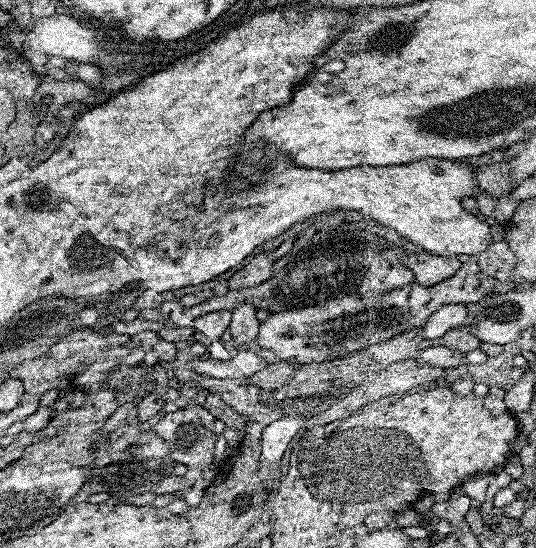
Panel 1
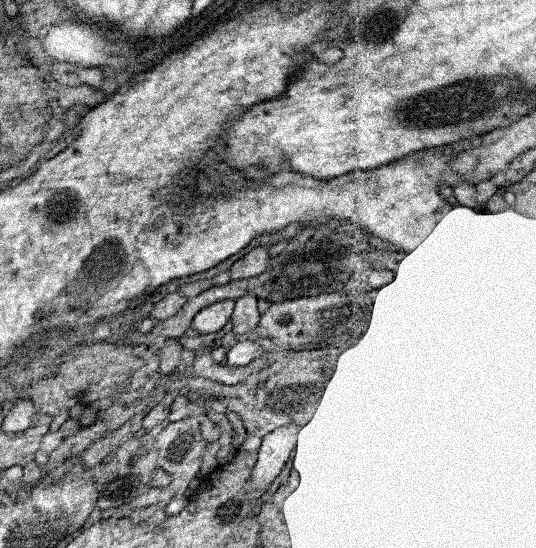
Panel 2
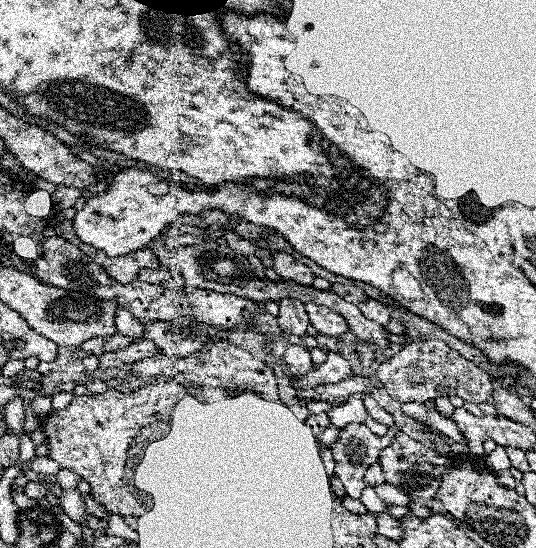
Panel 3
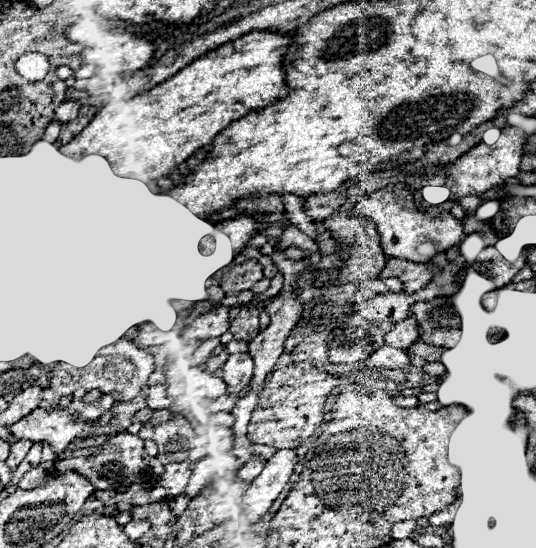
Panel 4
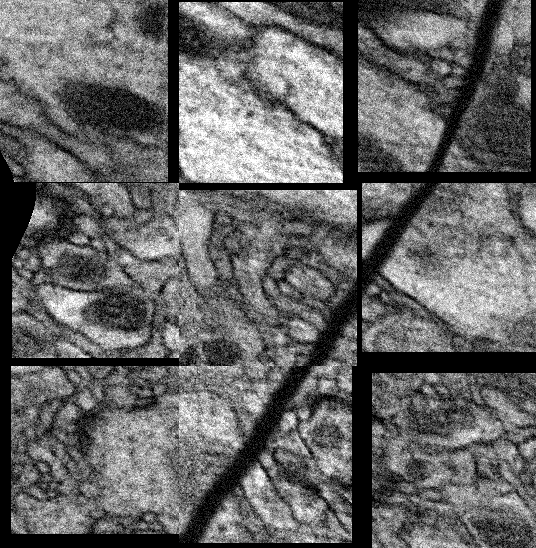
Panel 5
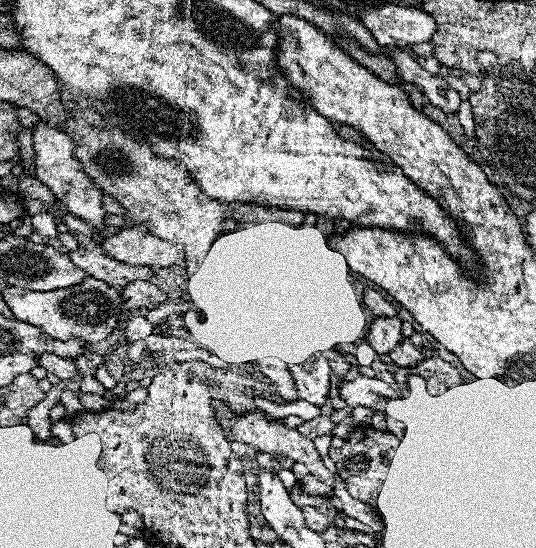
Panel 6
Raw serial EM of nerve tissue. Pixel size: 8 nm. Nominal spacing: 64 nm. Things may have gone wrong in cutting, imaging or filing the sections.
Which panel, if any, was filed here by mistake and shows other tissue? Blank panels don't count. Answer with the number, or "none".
none

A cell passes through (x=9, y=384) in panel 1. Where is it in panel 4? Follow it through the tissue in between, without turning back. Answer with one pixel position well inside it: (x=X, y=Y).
(x=26, y=402)

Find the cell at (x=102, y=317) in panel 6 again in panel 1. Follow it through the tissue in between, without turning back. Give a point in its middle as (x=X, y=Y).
(x=498, y=319)

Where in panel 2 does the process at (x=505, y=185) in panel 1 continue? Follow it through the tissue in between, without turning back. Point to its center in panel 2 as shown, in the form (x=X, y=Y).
(x=463, y=162)

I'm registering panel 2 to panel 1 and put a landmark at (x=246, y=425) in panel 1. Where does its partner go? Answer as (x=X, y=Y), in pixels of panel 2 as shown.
(x=246, y=431)

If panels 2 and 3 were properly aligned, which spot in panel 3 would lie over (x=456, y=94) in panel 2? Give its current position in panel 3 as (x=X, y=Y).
(x=79, y=92)

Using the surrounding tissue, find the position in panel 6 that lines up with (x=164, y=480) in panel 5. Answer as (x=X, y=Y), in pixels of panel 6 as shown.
(x=128, y=481)

